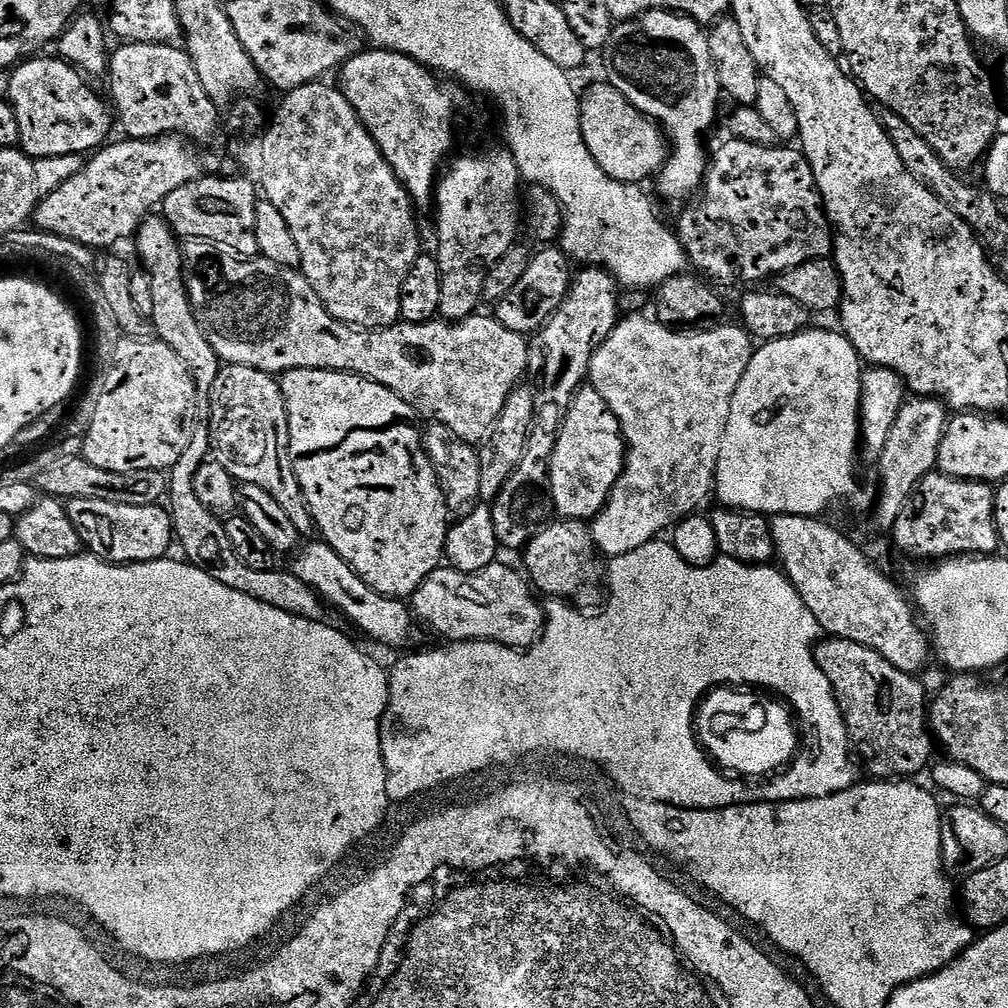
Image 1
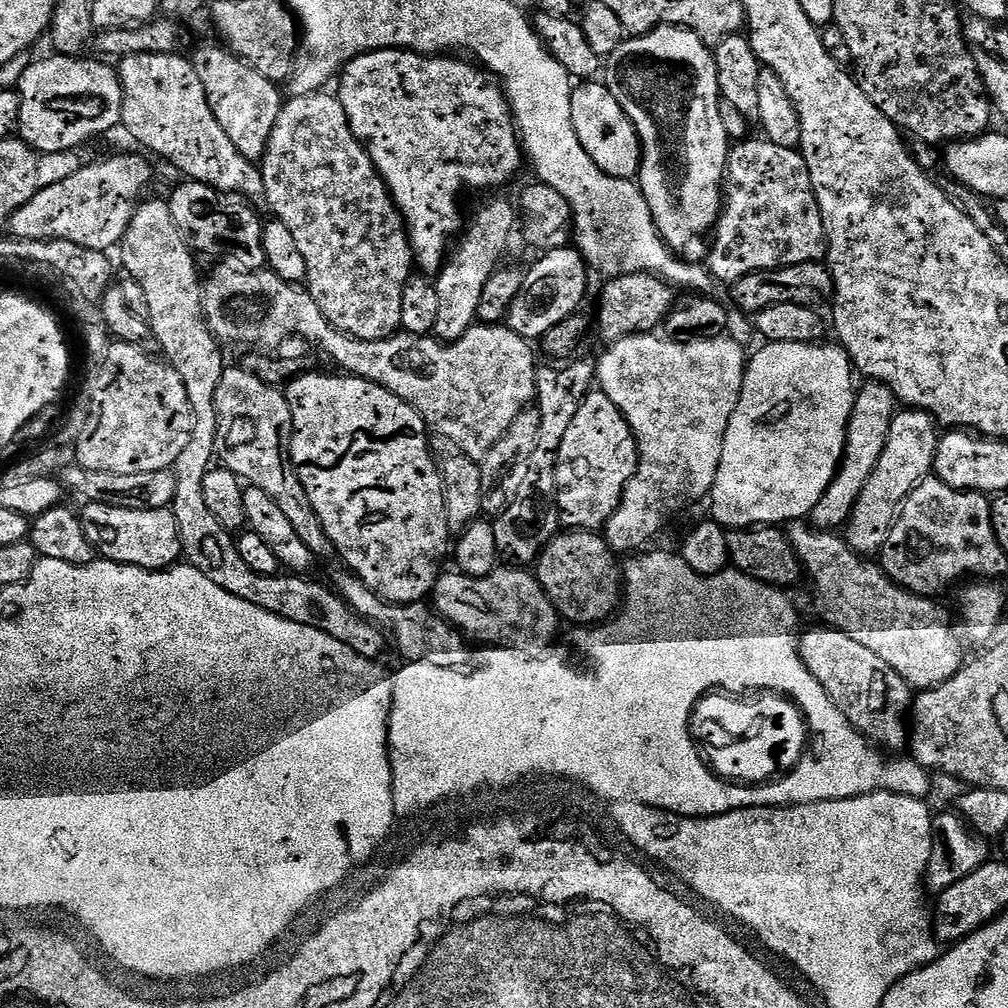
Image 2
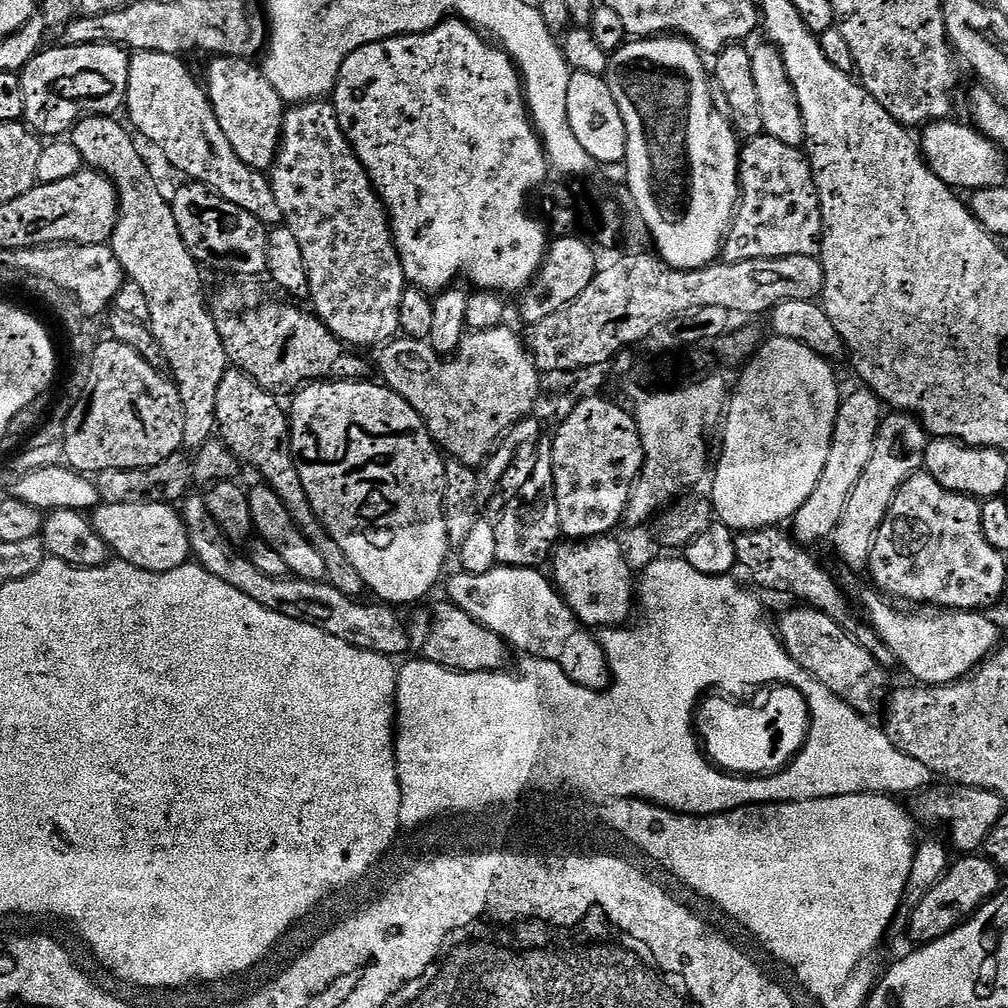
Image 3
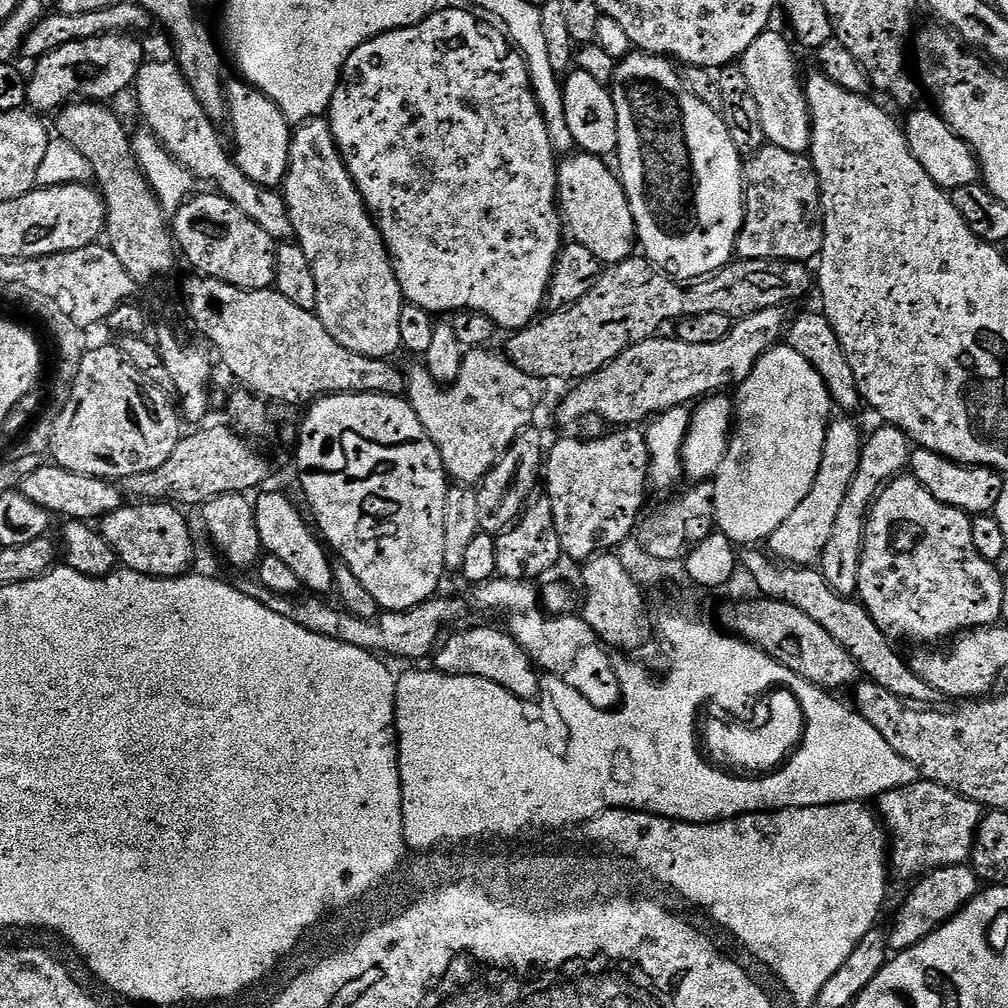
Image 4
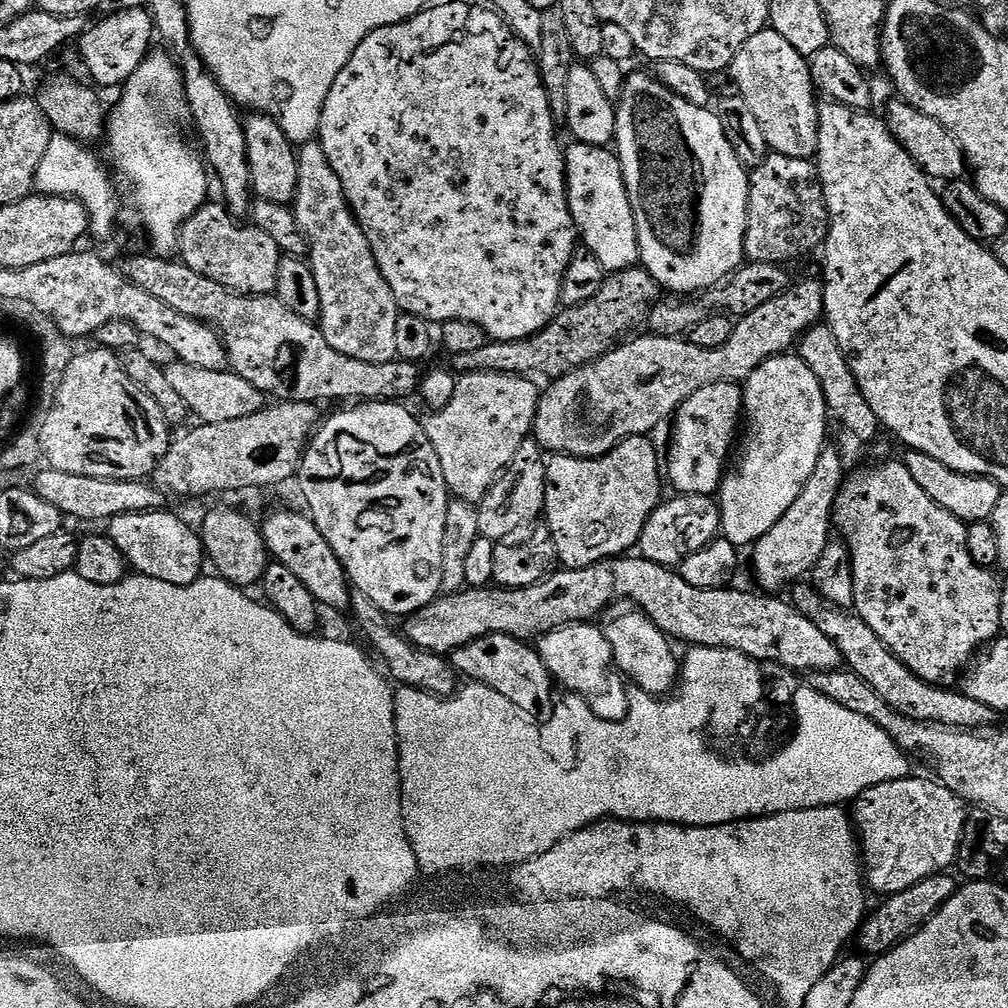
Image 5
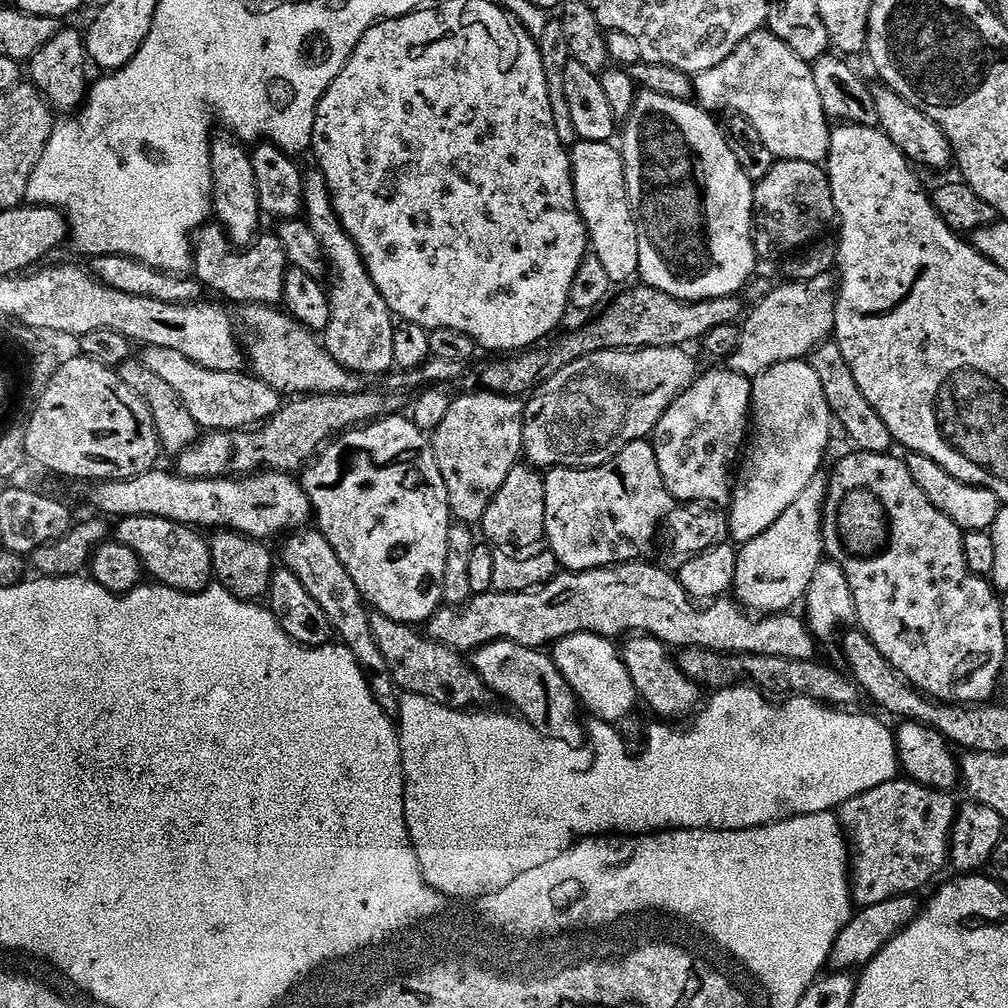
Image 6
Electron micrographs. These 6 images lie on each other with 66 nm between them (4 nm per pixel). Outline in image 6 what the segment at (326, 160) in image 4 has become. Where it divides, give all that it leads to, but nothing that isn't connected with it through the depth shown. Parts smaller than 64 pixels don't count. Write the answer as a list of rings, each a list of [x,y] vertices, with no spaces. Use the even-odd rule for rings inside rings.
[[[318,170],[309,171],[304,178],[304,212],[308,224],[318,234],[324,255],[330,261],[334,275],[331,277],[328,301],[332,303],[330,322],[322,334],[324,348],[346,370],[367,374],[369,377],[387,374],[394,368],[394,330],[397,321],[392,315],[386,298],[374,284],[360,248],[345,230],[336,207],[332,205],[332,191],[326,178]]]

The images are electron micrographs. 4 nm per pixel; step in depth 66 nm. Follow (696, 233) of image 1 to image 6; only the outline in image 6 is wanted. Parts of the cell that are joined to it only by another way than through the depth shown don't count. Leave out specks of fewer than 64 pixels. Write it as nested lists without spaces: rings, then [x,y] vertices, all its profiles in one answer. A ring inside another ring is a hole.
[[[777,160],[770,174],[755,185],[752,207],[756,255],[761,261],[771,256],[787,257],[796,252],[795,248],[807,249],[821,239],[819,236],[827,230],[828,223],[837,219],[828,173],[814,162]]]

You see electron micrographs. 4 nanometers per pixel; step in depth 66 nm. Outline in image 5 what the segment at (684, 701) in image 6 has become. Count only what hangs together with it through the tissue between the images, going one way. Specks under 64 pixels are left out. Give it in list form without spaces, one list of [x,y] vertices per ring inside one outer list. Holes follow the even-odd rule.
[[[643,610],[628,611],[632,612],[620,612],[617,616],[609,615],[602,624],[606,642],[610,642],[613,665],[631,683],[633,680],[639,691],[651,696],[667,697],[681,679],[681,657],[679,655],[676,657],[676,652],[672,649],[674,644],[670,637],[662,630],[658,630],[658,626],[654,626],[652,619]]]

